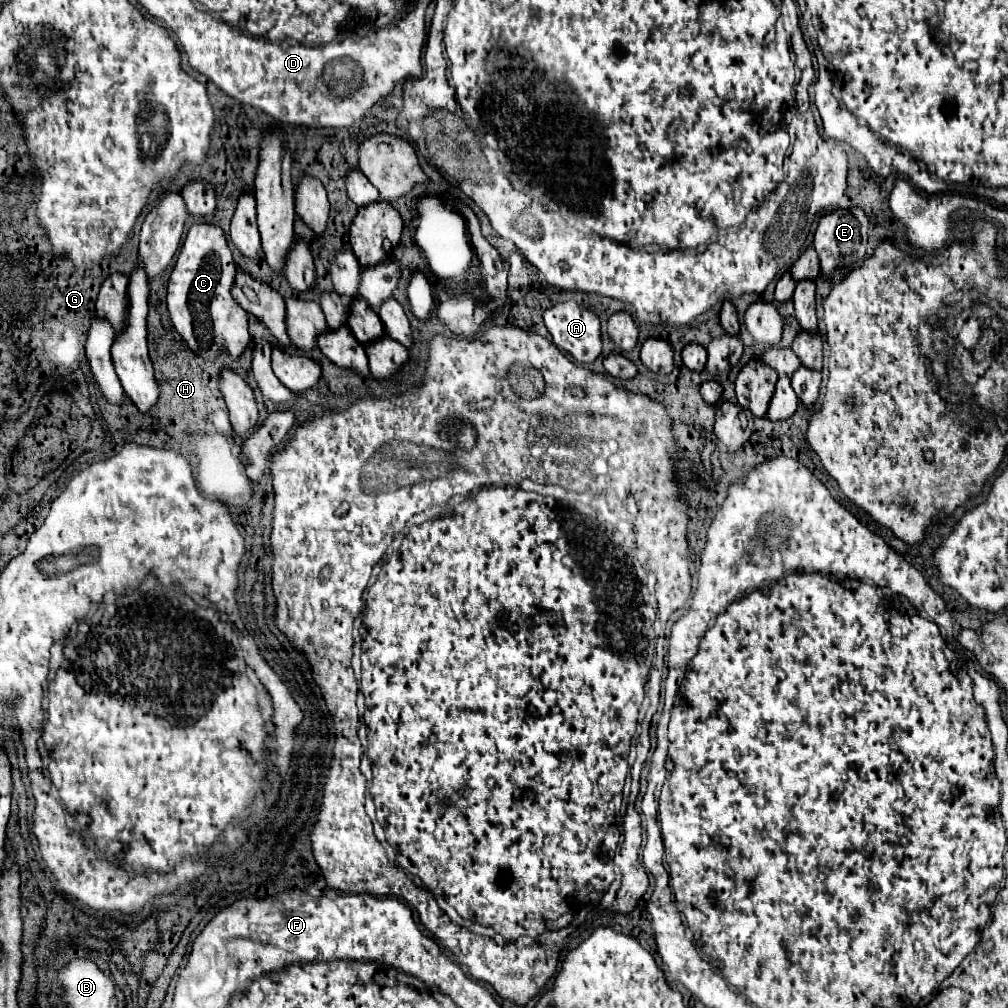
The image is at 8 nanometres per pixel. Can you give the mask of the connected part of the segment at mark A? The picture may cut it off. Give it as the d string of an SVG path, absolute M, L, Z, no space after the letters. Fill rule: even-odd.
M567 300L545 310L543 320L555 346L559 350L569 352L577 362L591 364L601 354L601 324L599 324L599 316L591 308L579 304L577 300Z

